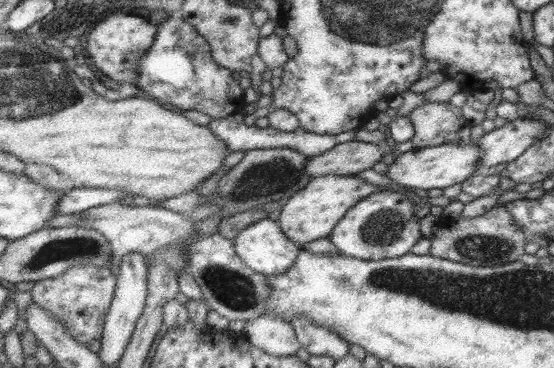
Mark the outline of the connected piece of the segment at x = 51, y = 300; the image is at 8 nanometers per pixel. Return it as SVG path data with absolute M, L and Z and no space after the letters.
M86 264L68 268L55 278L36 281L30 291L33 303L42 306L55 320L65 323L71 338L87 345L96 339L101 342L106 314L110 309L115 289L116 276L109 266Z

